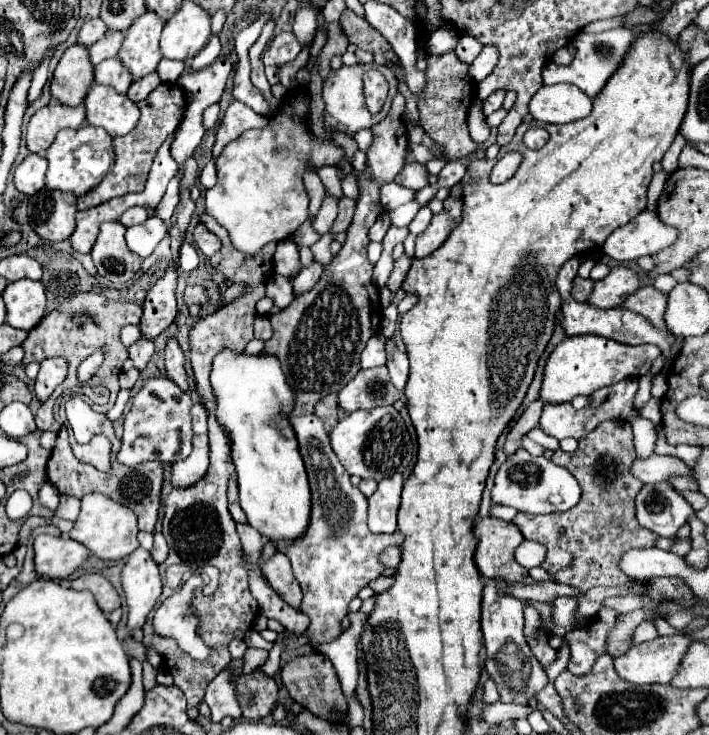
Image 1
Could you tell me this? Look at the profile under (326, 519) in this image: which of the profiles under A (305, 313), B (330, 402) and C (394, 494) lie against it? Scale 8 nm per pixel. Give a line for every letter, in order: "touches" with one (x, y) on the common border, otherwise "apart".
A: touches (304, 414)
B: touches (322, 421)
C: touches (368, 526)

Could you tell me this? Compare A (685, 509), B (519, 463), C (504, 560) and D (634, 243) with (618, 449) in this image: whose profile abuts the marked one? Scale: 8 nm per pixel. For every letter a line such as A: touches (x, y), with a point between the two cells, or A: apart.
A: touches (636, 518)
B: touches (567, 509)
C: touches (518, 529)
D: apart

